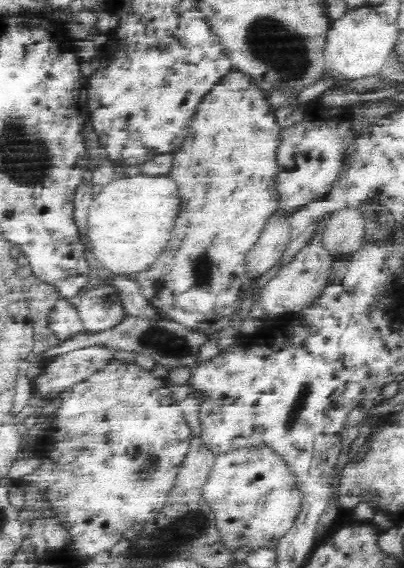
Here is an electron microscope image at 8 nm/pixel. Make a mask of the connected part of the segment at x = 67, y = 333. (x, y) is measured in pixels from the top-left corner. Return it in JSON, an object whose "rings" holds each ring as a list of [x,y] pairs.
{"rings":[[[60,298],[52,308],[49,319],[49,329],[62,342],[85,331],[83,321],[75,308],[75,301]]]}

